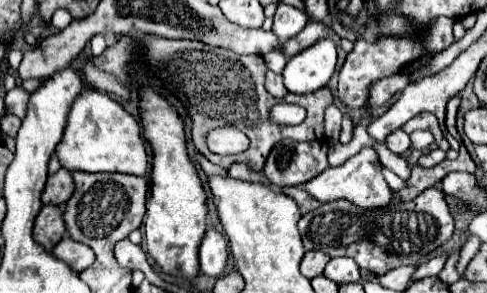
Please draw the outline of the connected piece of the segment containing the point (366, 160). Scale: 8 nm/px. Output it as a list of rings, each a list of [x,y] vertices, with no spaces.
[[[372,147],[362,149],[354,157],[350,157],[346,163],[340,167],[326,169],[320,173],[320,177],[314,177],[312,181],[306,181],[300,185],[306,193],[310,193],[318,201],[336,201],[336,199],[348,199],[362,211],[374,211],[374,209],[384,209],[384,205],[390,205],[390,187],[386,181],[382,181],[380,173],[380,161],[378,155]]]

